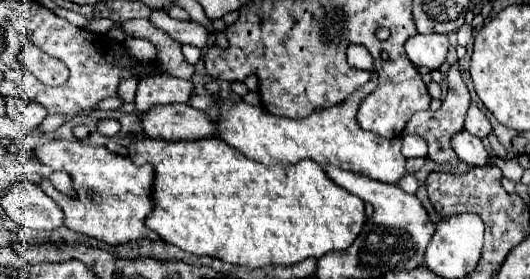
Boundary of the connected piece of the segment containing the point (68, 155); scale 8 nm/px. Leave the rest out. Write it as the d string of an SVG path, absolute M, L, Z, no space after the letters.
M54 139L44 141L42 147L34 149L34 155L52 169L62 169L72 177L74 183L74 197L68 197L56 191L48 179L40 183L40 187L58 203L64 211L64 225L72 231L90 235L98 241L120 245L136 239L152 239L158 241L160 237L144 225L144 217L152 211L152 165L136 167L128 157L110 153L106 147L88 145L80 141L68 139Z

